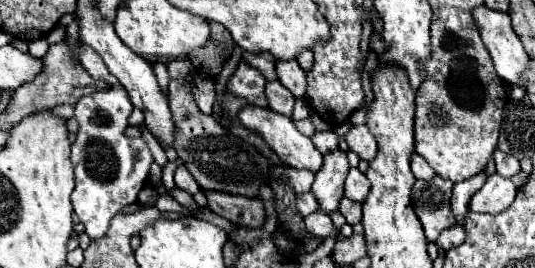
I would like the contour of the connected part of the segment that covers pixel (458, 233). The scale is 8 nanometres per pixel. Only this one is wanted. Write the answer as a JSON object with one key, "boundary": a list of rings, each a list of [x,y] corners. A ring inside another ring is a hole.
{"boundary":[[[452,225],[450,229],[446,229],[446,231],[442,231],[442,233],[438,235],[436,247],[442,249],[442,251],[450,251],[452,247],[458,247],[464,237],[466,237],[464,227],[462,227],[462,225]]]}

